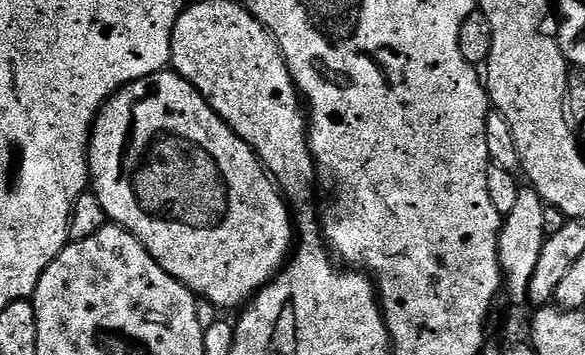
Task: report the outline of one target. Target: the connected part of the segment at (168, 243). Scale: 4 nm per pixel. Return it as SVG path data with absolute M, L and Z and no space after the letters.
M152 72L146 75L138 83L138 86L147 114L139 114L143 110L141 103L131 102L127 106L127 111L123 114L123 118L127 122L88 121L87 132L83 135L83 163L87 171L89 171L89 178L93 183L93 193L97 196L101 208L107 213L108 219L114 225L122 226L123 229L130 232L147 249L149 256L153 256L153 260L169 276L176 278L192 294L215 308L239 305L239 307L242 307L252 295L262 290L276 274L280 273L281 267L288 261L289 251L292 249L291 214L287 211L288 203L285 201L280 187L276 185L271 175L267 173L264 163L252 158L251 153L243 145L237 140L233 140L233 136L229 136L217 124L213 124L213 120L201 108L195 106L193 100L183 94L169 79Z

